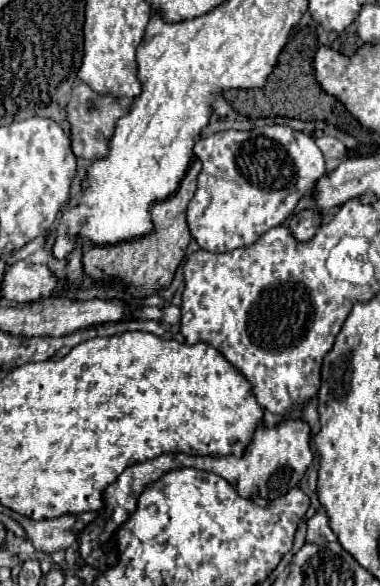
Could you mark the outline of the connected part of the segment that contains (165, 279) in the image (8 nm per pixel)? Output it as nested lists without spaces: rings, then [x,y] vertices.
[[[196,158],[188,168],[176,194],[172,194],[162,202],[152,204],[150,216],[152,216],[154,230],[150,234],[140,236],[136,240],[118,242],[118,244],[100,244],[100,246],[92,244],[88,250],[84,250],[82,264],[84,264],[86,276],[94,280],[120,280],[124,284],[118,284],[118,286],[128,288],[134,296],[148,296],[154,290],[168,286],[174,278],[178,264],[184,260],[188,244],[192,240],[190,228],[186,224],[186,208],[196,192],[196,178],[200,168],[202,168],[202,162]]]

